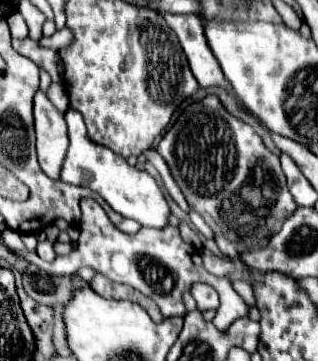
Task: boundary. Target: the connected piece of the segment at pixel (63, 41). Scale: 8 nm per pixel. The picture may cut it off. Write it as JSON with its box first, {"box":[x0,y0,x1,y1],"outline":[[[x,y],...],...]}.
{"box":[39,28,73,50],"outline":[[[61,28],[57,30],[53,36],[42,37],[39,40],[41,46],[47,46],[47,48],[53,48],[53,50],[59,50],[59,48],[65,48],[69,46],[69,42],[73,42],[73,32],[69,28]]]}

